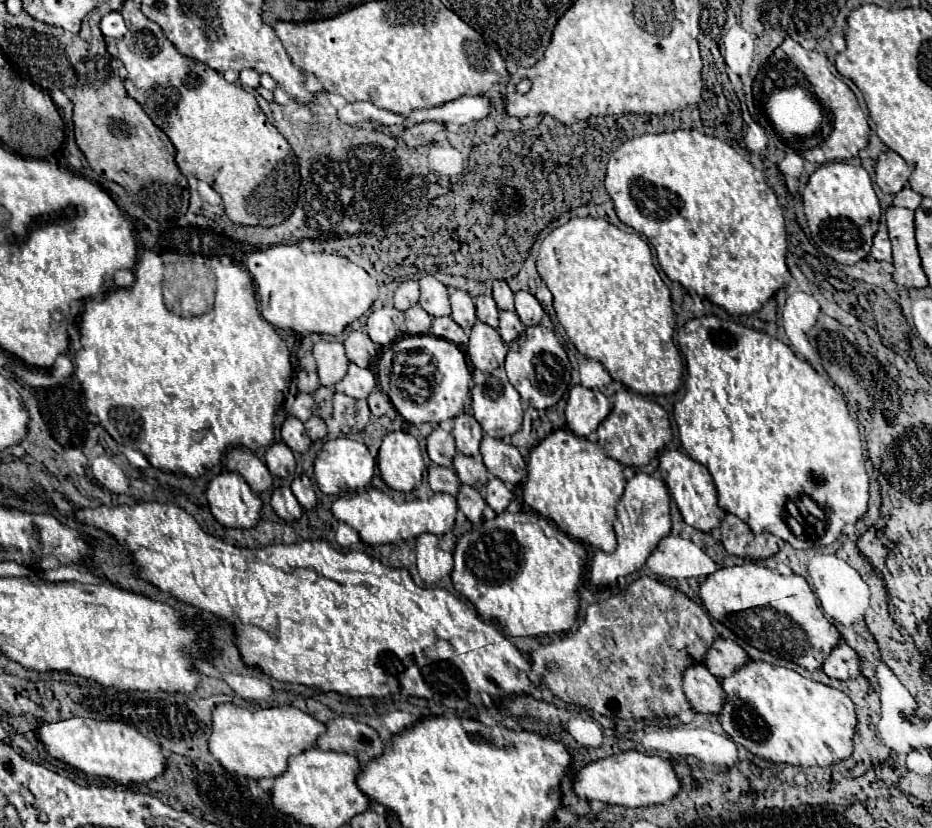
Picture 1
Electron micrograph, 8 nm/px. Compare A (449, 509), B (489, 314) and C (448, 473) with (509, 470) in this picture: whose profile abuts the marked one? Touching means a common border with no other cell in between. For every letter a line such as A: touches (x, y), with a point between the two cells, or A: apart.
A: apart
B: apart
C: apart

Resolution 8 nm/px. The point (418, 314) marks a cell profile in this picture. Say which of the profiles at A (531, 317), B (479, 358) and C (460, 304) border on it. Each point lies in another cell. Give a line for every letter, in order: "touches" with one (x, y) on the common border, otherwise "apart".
A: apart
B: apart
C: apart

